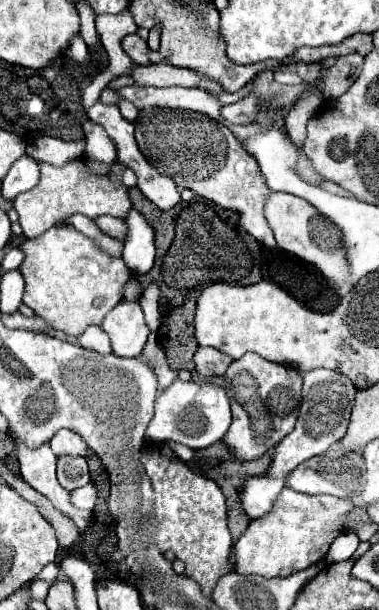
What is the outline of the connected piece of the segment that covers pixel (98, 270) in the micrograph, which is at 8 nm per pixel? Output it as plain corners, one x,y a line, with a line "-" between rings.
55,225
21,245
25,261
19,271
25,277
23,303
43,317
59,335
79,337
89,325
101,325
105,315
123,299
123,287
131,269
121,257
111,257
95,241
73,225

